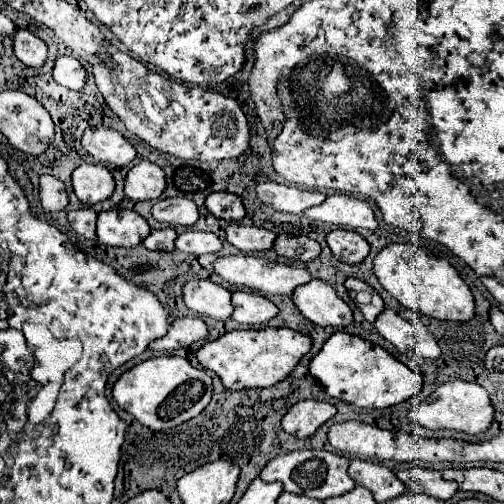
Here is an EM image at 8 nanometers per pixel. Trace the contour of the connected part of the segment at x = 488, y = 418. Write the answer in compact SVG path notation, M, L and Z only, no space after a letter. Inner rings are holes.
M445 382L429 398L435 398L435 400L419 402L409 410L409 418L423 428L431 428L431 430L449 428L449 430L461 430L465 434L479 434L487 430L489 424L493 422L493 406L489 402L489 394L485 392L485 388L481 388L475 382L463 382L463 384ZM443 388L447 388L447 396L443 396ZM479 404L487 404L487 412L483 412Z

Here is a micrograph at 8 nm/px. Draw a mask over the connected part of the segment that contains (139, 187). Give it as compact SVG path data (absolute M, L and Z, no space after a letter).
M139 162L133 166L125 178L125 196L133 202L155 200L165 190L165 174L153 162Z

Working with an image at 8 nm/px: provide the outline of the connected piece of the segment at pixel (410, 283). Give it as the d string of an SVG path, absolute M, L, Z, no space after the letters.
M389 244L385 246L373 260L373 272L379 284L403 306L417 310L435 320L453 320L453 322L469 322L475 316L475 302L469 286L463 282L459 272L443 257L429 253L424 247L415 244Z

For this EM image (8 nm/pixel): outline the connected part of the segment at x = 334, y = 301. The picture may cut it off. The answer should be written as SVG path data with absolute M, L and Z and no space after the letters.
M311 280L309 284L295 288L293 302L313 324L333 326L339 330L353 324L351 308L323 280Z

